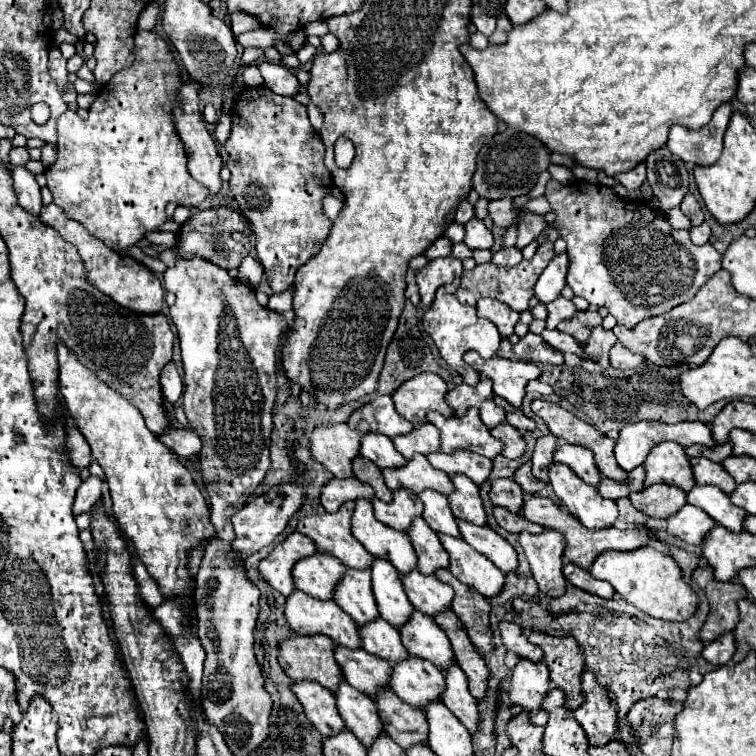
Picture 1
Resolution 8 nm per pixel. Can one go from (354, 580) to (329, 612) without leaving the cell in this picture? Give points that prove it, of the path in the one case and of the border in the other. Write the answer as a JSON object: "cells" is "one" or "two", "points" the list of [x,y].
{"cells":"two","points":[[333,600],[347,615],[349,615],[349,617],[351,617],[351,619],[353,619],[353,621],[357,624],[358,628]]}

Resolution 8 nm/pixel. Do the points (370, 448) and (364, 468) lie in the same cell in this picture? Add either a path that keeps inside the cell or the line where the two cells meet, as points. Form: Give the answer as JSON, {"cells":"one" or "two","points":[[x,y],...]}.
{"cells":"two","points":[[360,456],[363,456],[365,459],[369,459],[369,461],[372,461],[379,469],[382,470]]}

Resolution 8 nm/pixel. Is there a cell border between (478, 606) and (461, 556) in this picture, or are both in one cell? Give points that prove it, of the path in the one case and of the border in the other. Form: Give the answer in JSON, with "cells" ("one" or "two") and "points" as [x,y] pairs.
{"cells":"two","points":[[450,569],[451,573],[461,583],[468,585],[470,588],[478,591],[485,599],[490,600]]}

